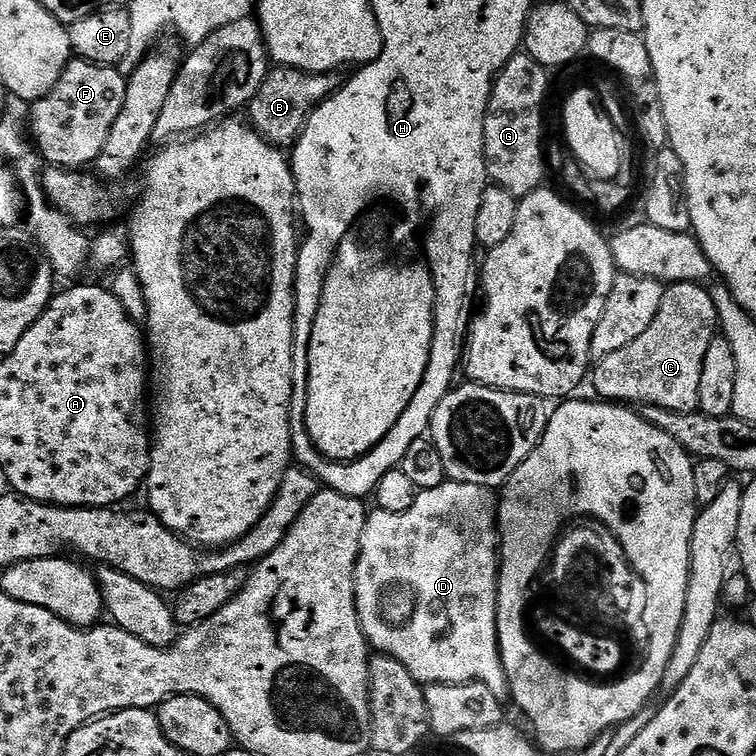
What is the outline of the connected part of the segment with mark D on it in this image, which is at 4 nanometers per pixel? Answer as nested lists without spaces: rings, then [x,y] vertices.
[[[445,479],[434,490],[417,491],[414,506],[402,510],[402,514],[390,514],[379,510],[368,512],[368,521],[360,535],[360,552],[356,558],[356,572],[352,576],[352,594],[356,602],[356,614],[360,630],[369,649],[379,655],[389,656],[402,664],[421,685],[429,684],[481,684],[498,697],[509,695],[508,679],[500,657],[500,643],[496,629],[496,587],[500,585],[500,558],[498,555],[498,500],[493,489],[470,486],[466,482]]]

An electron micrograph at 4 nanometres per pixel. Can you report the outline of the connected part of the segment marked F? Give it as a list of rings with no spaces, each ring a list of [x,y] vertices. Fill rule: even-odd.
[[[79,58],[69,60],[54,90],[50,90],[46,98],[35,101],[28,113],[26,128],[39,159],[43,163],[45,160],[45,165],[69,170],[84,170],[87,164],[88,167],[95,165],[102,146],[106,146],[106,134],[110,134],[110,126],[114,118],[118,118],[127,85],[119,67],[92,64]]]

